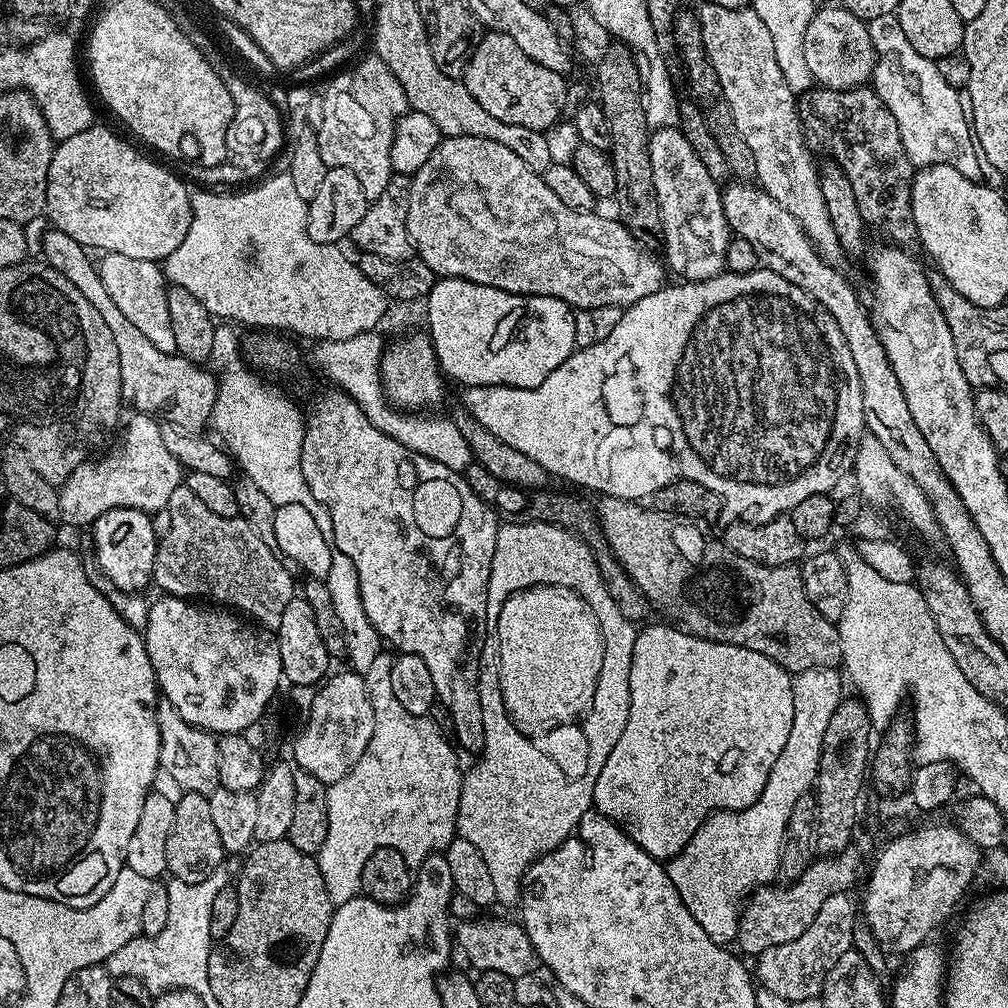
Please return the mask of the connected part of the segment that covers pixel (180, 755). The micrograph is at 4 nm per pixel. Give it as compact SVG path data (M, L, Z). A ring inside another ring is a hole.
M166 699L157 703L156 717L160 735L160 768L171 774L174 782L178 782L181 793L211 796L220 787L217 737L204 728L186 722L186 718L182 718L182 714L178 714L175 706Z

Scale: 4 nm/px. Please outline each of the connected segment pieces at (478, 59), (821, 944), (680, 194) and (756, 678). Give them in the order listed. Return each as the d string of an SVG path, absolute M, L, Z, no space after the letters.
M488 30L483 34L481 40L479 37L475 41L464 68L462 83L466 90L470 90L474 102L494 114L494 118L514 126L526 126L526 130L547 133L548 127L563 114L564 103L568 100L565 77L554 70L546 70L546 66L538 66L534 58L526 58L514 38L504 32Z
M839 892L826 898L826 902L822 902L822 910L818 910L814 922L810 922L810 926L806 930L802 930L802 934L798 934L798 938L794 938L794 942L782 942L782 946L770 946L770 950L759 953L755 957L756 968L754 964L754 976L759 987L770 990L770 994L778 994L778 998L786 998L790 1002L819 997L823 993L824 979L830 966L834 966L834 962L838 962L838 958L842 954L853 951L851 935L854 934L854 926L858 919L858 908L857 905L856 908L852 905L850 897L851 895Z
M679 127L655 129L648 138L648 154L662 218L662 252L668 255L667 267L671 271L673 268L680 275L677 277L685 281L709 280L720 275L725 271L726 246L730 239L721 185L702 166L702 158L698 158L694 146L690 146Z
M663 623L652 624L649 628L641 627L637 631L630 662L630 718L626 718L626 730L622 730L622 738L614 742L614 750L610 750L610 758L606 758L602 774L598 774L598 782L594 782L592 802L595 811L618 825L646 854L667 862L679 854L690 838L694 838L698 826L702 826L706 817L714 812L741 812L760 797L766 786L766 778L770 778L770 770L774 770L774 762L778 762L778 754L782 754L782 746L786 746L786 738L790 738L790 726L794 726L794 676L778 666L778 662L766 658L766 654L758 654L742 646L703 640L701 636L694 636L671 623Z

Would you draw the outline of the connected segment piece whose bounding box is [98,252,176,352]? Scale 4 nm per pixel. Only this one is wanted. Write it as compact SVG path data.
M104 252L98 260L102 286L106 286L106 294L114 298L114 306L122 310L122 318L127 318L157 350L176 352L174 344L174 326L170 326L170 306L168 305L168 289L170 287L164 278L164 269L157 261L147 261L146 258L128 258L123 254Z

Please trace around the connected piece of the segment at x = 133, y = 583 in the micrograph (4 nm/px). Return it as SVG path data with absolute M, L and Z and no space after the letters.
M128 508L106 510L90 525L90 532L92 532L93 542L96 543L96 564L100 567L98 569L99 575L110 578L112 587L121 588L127 592L143 593L145 591L144 587L153 583L152 571L154 570L158 537L151 525L151 515L149 513L140 509Z

